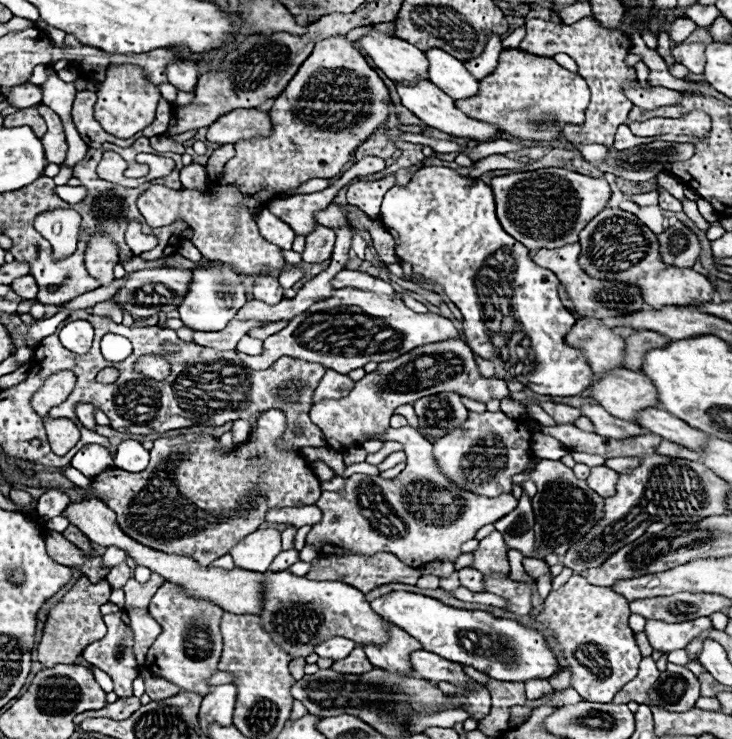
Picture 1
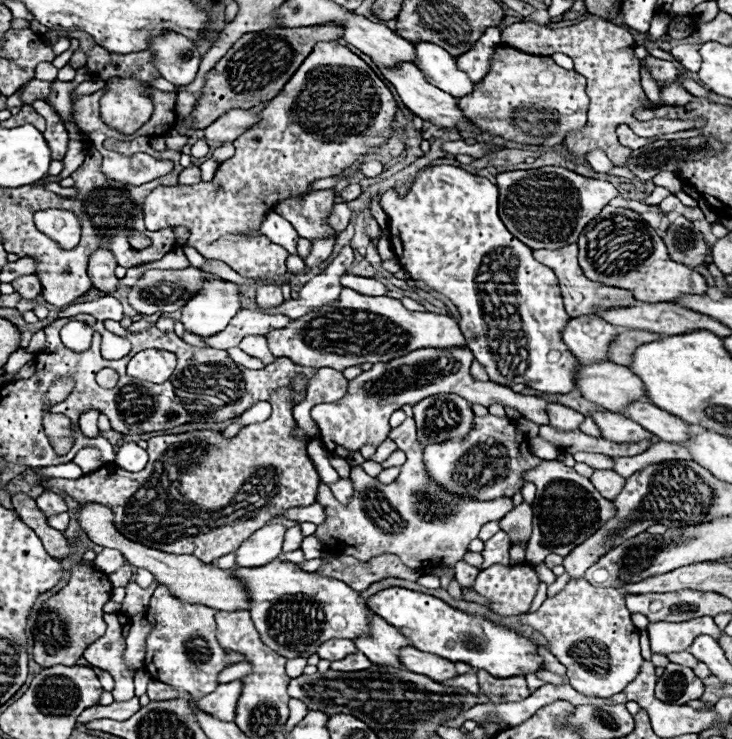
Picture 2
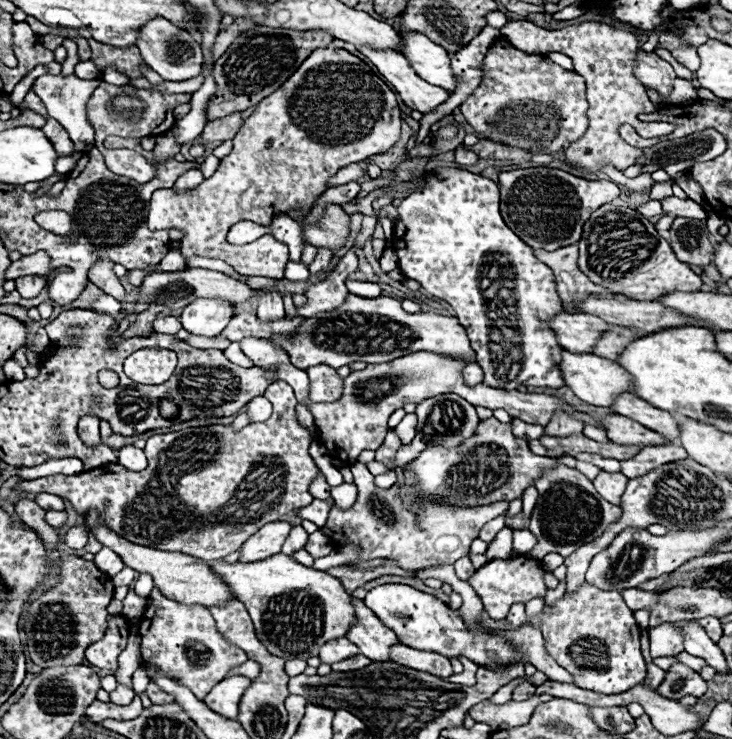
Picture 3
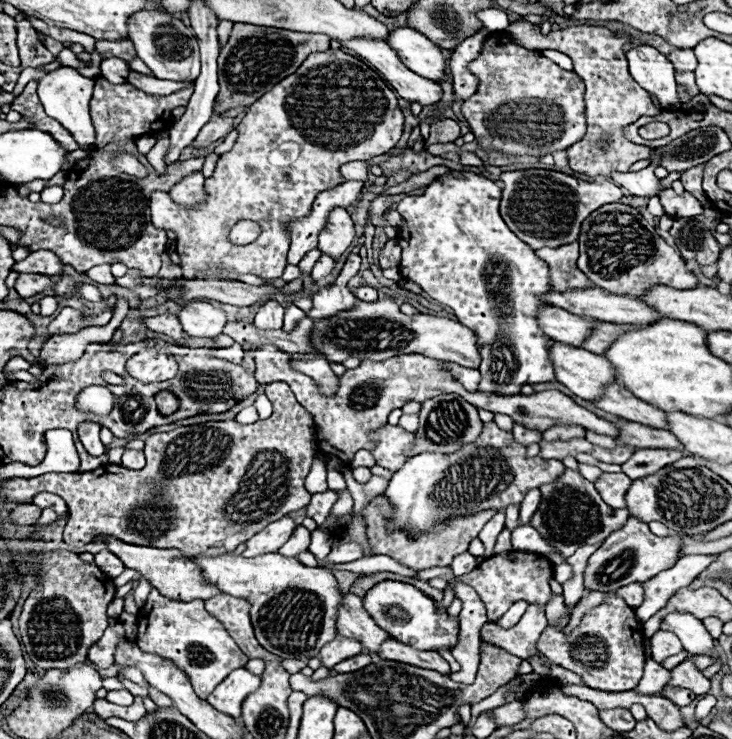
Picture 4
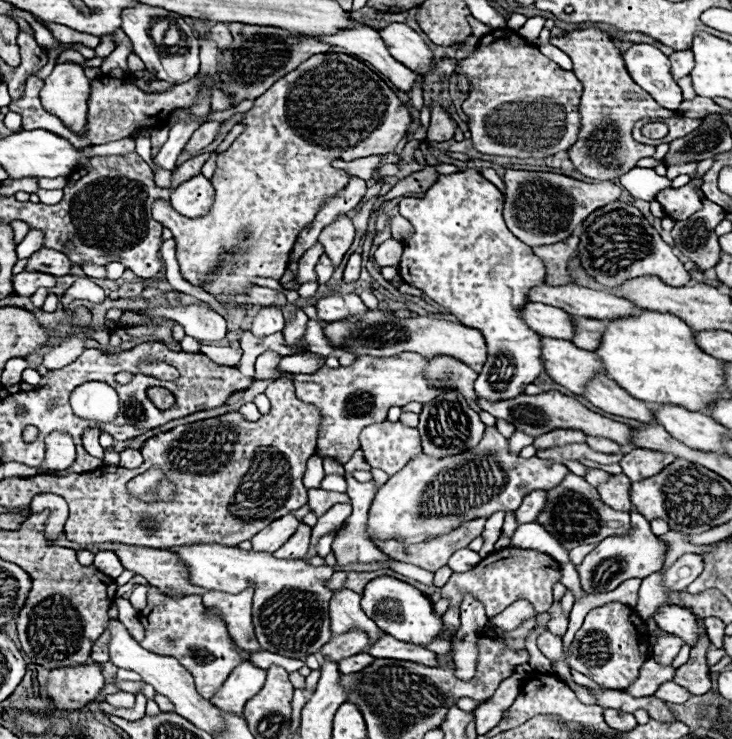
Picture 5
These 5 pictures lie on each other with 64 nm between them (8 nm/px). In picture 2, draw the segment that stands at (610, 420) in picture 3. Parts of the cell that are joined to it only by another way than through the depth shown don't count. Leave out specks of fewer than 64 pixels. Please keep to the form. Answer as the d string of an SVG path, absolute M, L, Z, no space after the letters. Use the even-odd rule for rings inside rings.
M608 410L592 412L592 418L596 420L598 428L602 430L602 436L612 442L620 444L634 444L640 440L652 440L658 442L658 438L652 432L646 432L640 424L634 424L634 420L626 420L622 414L612 414Z

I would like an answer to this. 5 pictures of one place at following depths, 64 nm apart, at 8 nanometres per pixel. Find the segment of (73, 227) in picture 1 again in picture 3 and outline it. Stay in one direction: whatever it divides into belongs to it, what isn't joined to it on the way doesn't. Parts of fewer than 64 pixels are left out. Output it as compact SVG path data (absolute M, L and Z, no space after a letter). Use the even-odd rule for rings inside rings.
M56 210L40 212L40 214L36 216L36 220L38 220L38 224L42 224L42 228L50 228L50 232L54 232L54 234L72 236L72 232L70 232L72 218L70 218L70 214L66 214L66 212L56 212Z

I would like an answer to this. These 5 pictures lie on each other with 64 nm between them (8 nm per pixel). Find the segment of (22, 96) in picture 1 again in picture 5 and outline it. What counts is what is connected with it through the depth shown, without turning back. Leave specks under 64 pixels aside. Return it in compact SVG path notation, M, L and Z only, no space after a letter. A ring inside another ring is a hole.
M74 62L56 64L52 74L44 80L40 100L44 108L58 116L74 132L86 130L86 98L90 82L82 80L82 66Z

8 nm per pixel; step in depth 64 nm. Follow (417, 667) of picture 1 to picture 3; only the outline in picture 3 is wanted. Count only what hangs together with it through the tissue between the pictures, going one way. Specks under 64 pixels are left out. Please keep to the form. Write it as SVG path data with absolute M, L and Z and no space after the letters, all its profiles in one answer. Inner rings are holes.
M394 644L394 646L390 646L390 660L398 662L402 666L420 670L420 672L430 672L430 674L442 676L442 678L452 676L450 660L436 652L424 652L424 650L414 650L410 646L404 646L404 644Z

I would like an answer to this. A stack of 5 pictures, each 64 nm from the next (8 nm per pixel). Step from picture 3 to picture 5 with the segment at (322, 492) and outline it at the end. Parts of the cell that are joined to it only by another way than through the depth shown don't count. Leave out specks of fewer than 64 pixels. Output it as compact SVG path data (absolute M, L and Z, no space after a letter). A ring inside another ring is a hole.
M312 456L308 460L308 470L306 470L306 476L304 476L304 486L306 488L320 488L322 478L324 478L322 460L318 460L318 456Z

